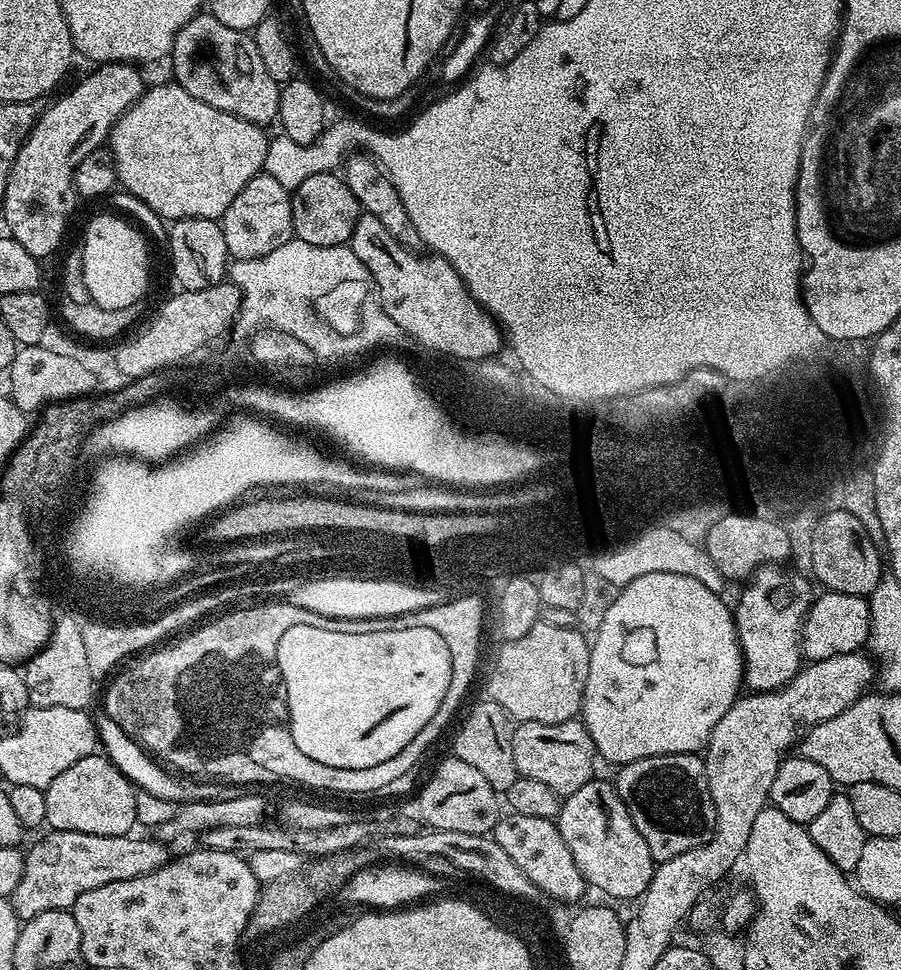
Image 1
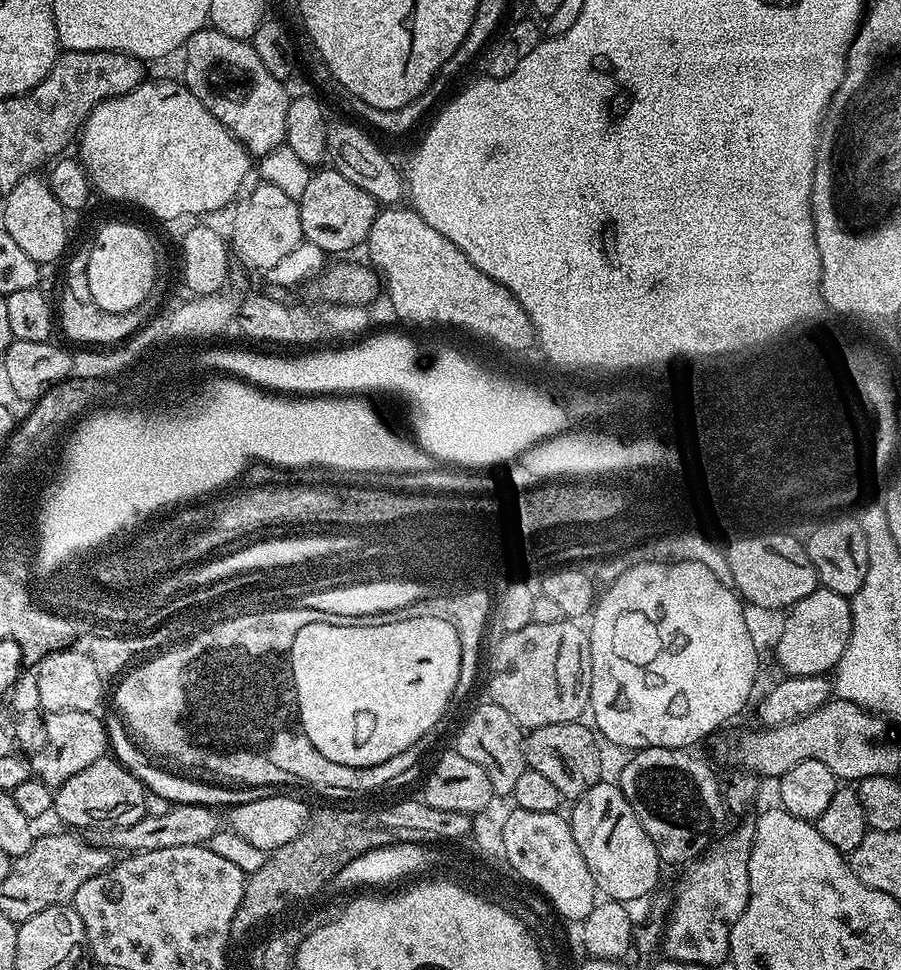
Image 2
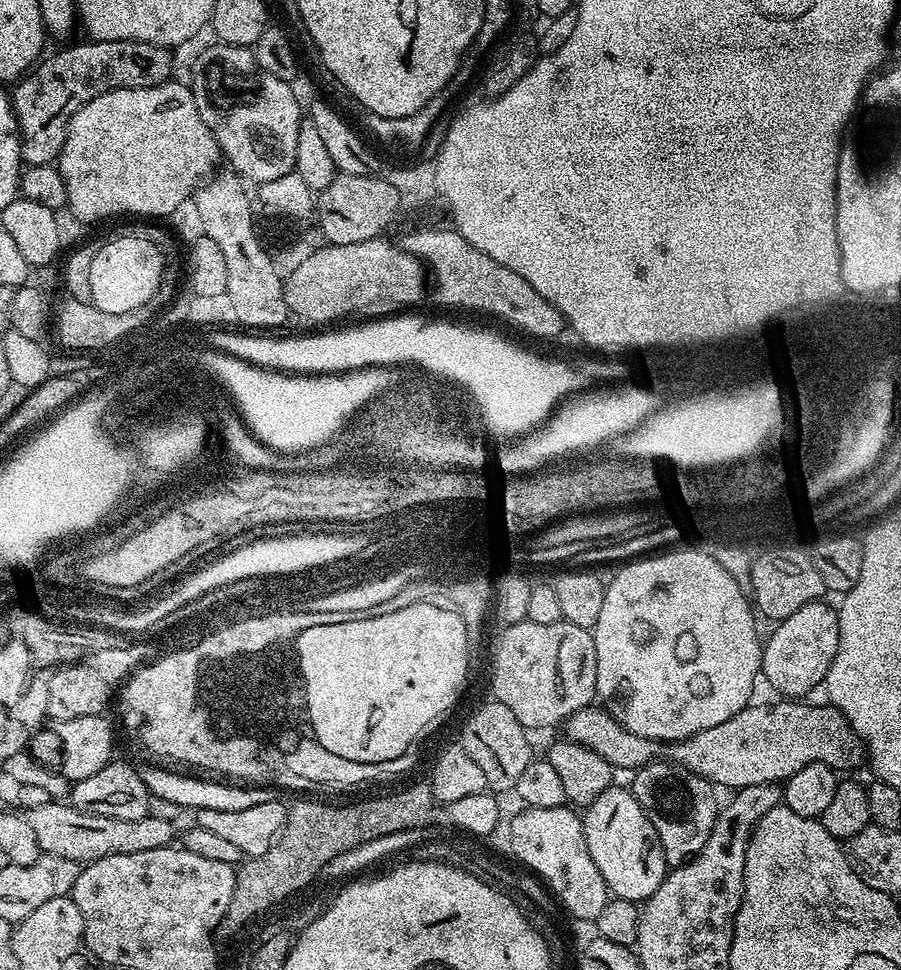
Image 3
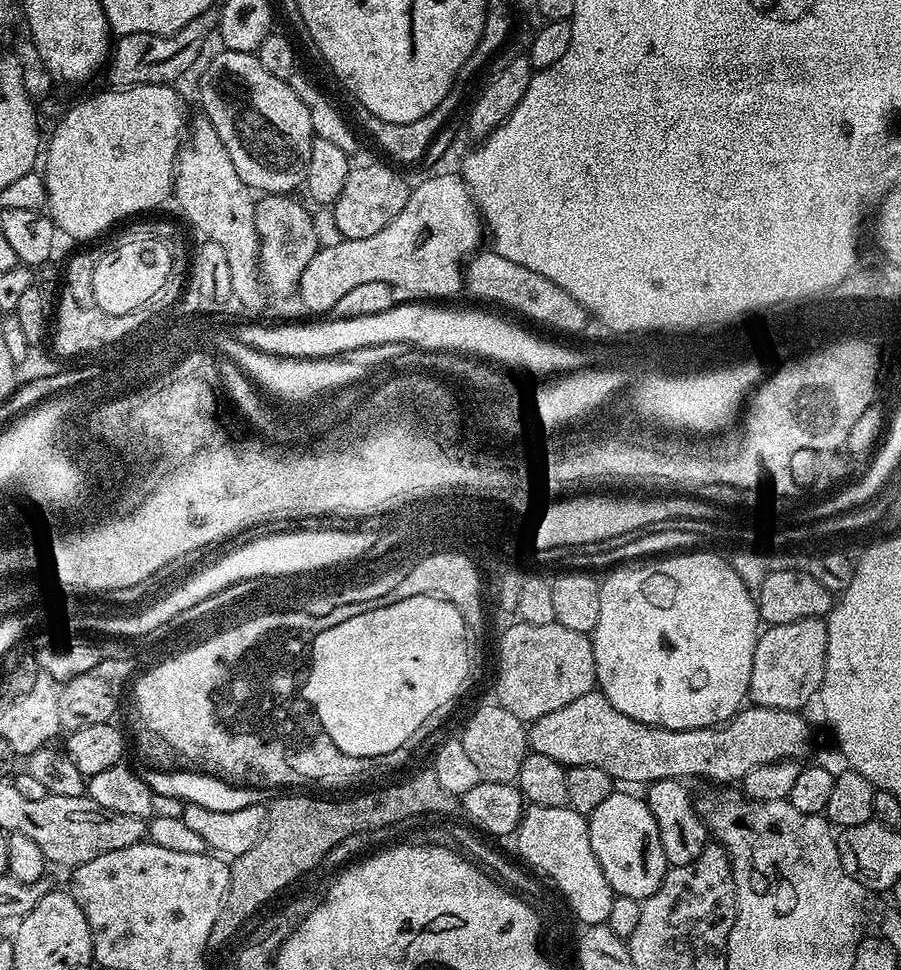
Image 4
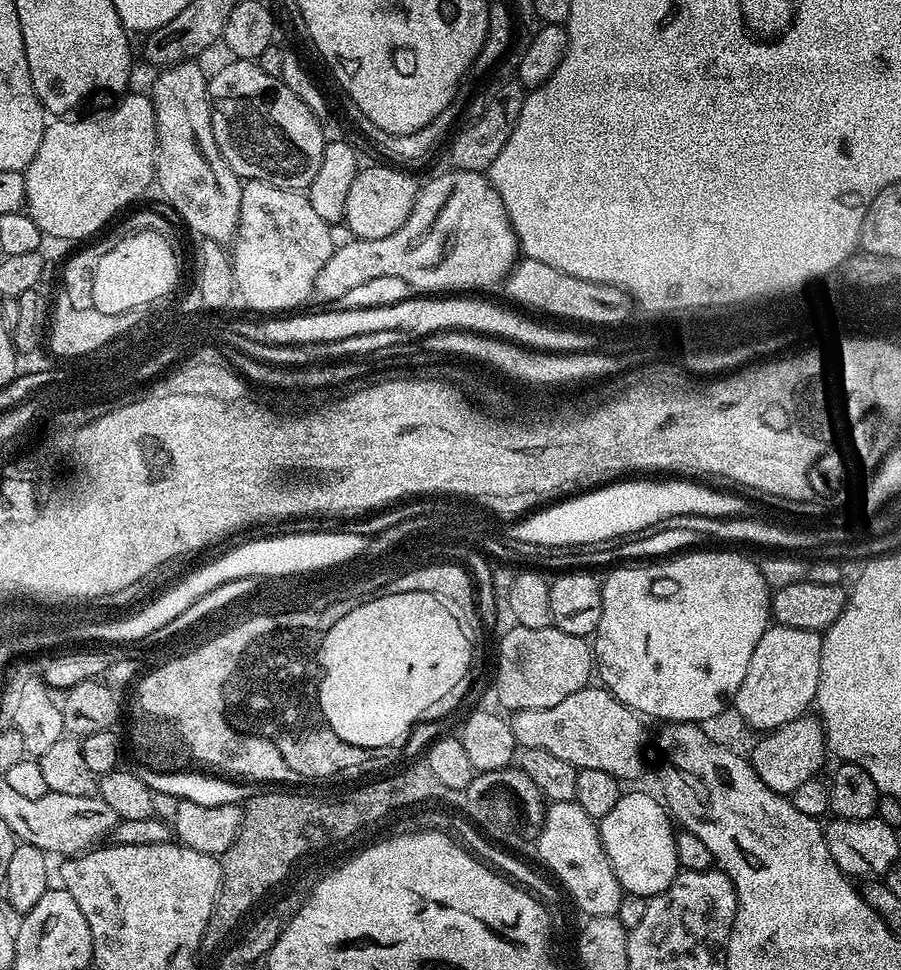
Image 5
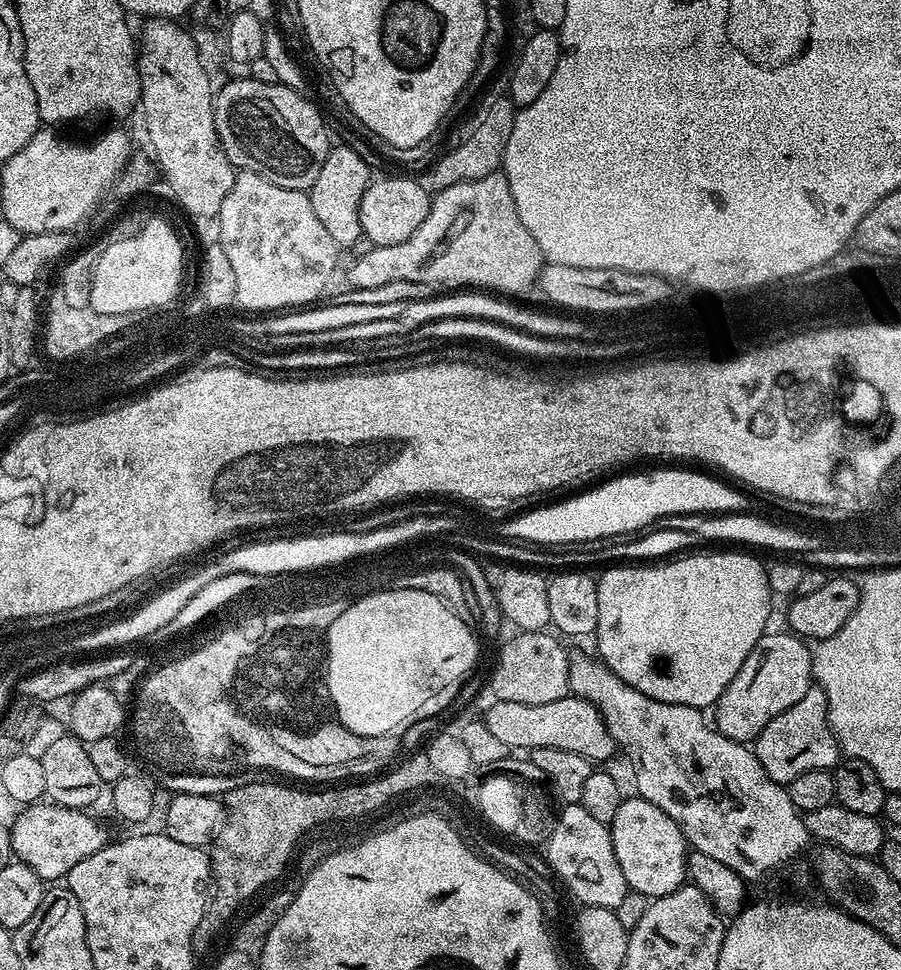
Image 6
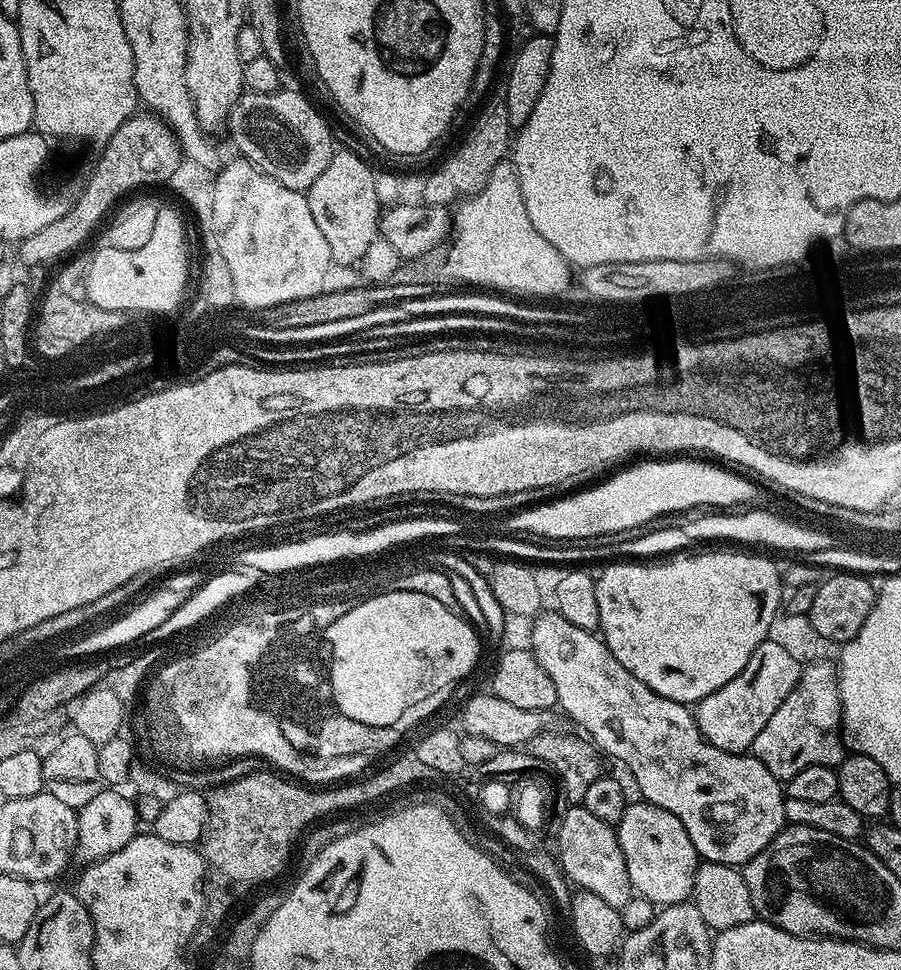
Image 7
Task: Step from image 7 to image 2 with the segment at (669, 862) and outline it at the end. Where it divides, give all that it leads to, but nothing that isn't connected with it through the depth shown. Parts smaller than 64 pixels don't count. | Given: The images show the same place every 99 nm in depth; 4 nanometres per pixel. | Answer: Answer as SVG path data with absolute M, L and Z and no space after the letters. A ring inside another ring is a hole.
M601 782L590 786L590 790L578 797L571 808L574 842L578 842L578 850L582 850L582 858L586 858L590 874L594 874L597 889L607 899L621 902L650 895L662 871L658 850L654 850L654 842L650 842L650 834L642 830L642 822L638 822L638 814L634 814L619 783Z

